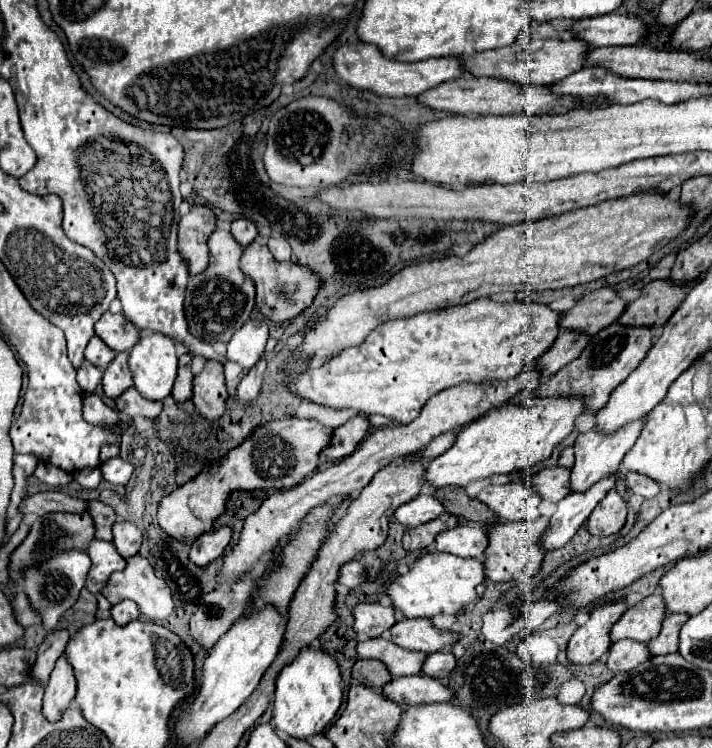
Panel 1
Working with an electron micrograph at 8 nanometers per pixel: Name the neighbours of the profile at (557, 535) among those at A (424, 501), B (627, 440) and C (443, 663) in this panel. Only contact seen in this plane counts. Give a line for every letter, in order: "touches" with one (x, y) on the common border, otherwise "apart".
A: apart
B: touches (593, 483)
C: apart

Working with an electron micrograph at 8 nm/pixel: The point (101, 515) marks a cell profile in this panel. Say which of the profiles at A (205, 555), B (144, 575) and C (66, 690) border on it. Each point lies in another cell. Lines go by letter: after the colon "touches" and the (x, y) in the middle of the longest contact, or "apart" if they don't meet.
A: apart
B: apart
C: apart

